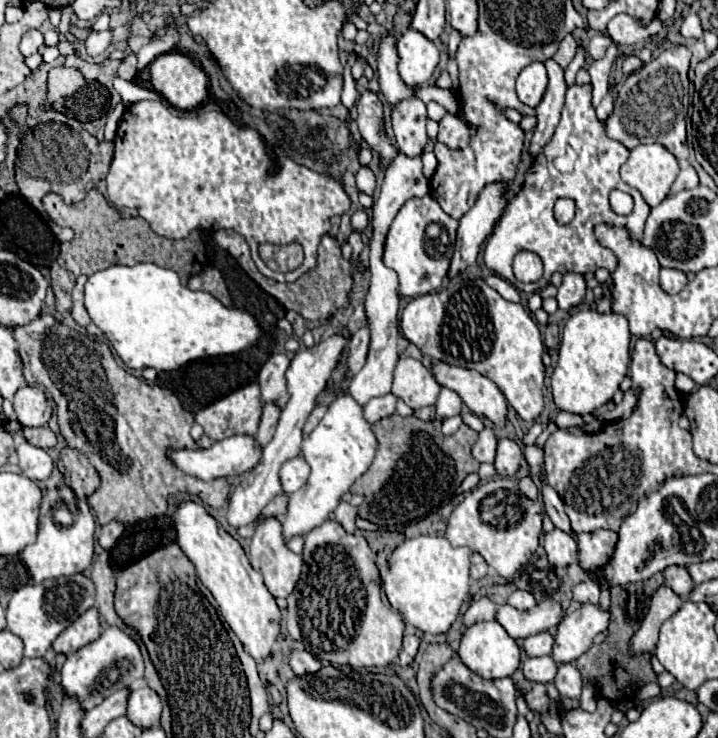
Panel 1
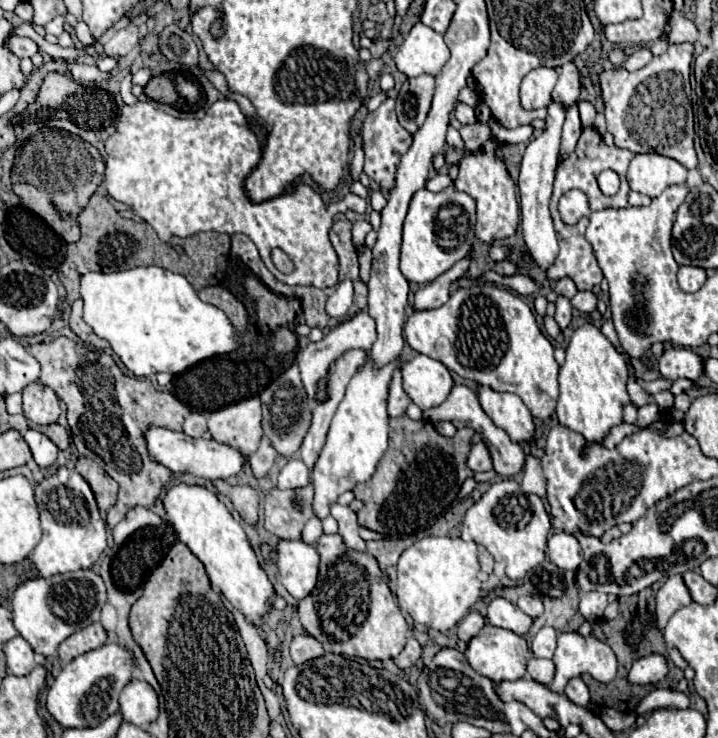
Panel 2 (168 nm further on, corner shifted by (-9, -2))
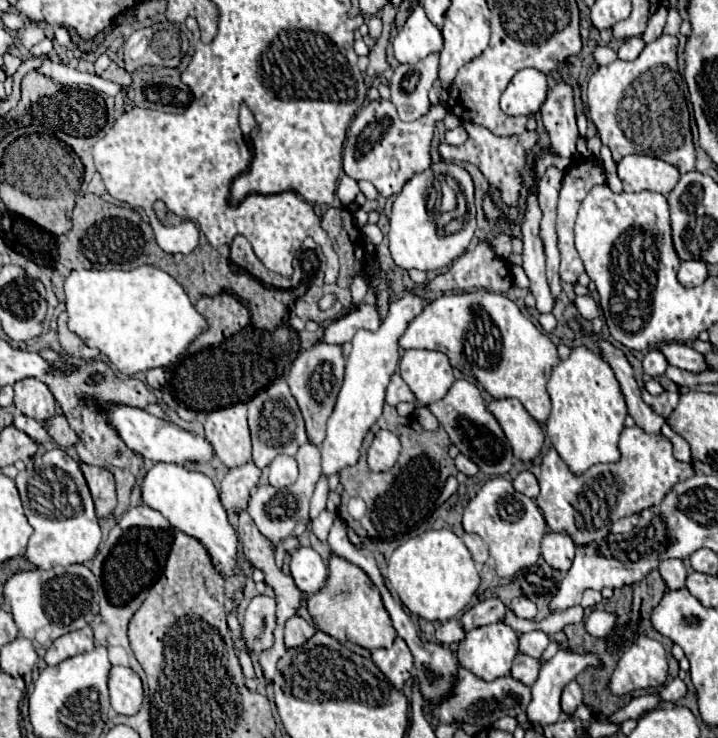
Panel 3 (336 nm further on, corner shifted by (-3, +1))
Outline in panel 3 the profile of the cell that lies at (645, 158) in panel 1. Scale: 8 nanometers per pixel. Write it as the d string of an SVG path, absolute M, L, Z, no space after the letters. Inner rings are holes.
M647 155L623 157L617 163L617 173L627 193L657 191L667 195L679 181L679 171L673 165Z

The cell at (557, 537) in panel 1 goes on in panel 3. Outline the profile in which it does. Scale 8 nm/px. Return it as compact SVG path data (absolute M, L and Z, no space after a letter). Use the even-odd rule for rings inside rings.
M547 533L541 541L541 555L543 559L559 571L567 571L573 563L575 543L567 533Z

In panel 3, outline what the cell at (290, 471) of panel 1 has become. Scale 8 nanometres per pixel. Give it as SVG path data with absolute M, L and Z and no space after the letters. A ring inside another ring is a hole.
M281 455L275 457L273 463L269 465L269 483L277 489L293 485L293 481L297 481L297 461L295 457L289 455Z

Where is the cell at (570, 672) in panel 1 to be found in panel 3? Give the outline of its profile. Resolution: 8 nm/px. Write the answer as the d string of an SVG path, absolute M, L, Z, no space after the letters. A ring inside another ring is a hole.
M571 681L571 683L563 689L561 709L563 709L565 713L571 713L571 711L575 711L581 703L583 703L583 691L581 691L581 687L577 685L577 681Z

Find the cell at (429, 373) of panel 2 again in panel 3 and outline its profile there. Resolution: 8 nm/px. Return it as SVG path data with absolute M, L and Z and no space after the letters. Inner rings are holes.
M405 351L399 361L399 375L413 391L419 405L429 405L445 397L453 385L453 367L439 351Z

